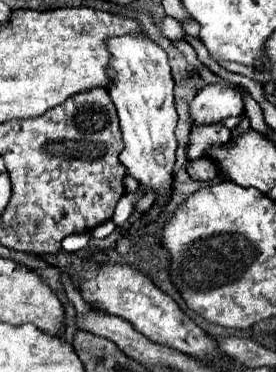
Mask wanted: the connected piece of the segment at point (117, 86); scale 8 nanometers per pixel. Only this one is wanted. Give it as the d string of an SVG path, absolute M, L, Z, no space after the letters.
M128 33L106 39L110 61L106 73L110 77L108 93L120 117L124 151L120 161L126 171L136 177L146 189L160 189L158 197L172 191L172 167L176 161L176 109L174 109L174 79L168 57L160 45L144 33Z

